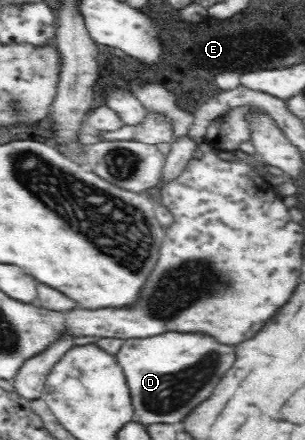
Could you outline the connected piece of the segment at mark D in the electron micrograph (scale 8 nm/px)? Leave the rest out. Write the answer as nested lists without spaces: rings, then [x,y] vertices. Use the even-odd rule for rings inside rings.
[[[169,331],[144,339],[128,339],[118,353],[134,407],[144,423],[176,423],[190,409],[208,399],[214,383],[224,377],[224,371],[236,363],[236,346],[216,341],[204,332]]]

